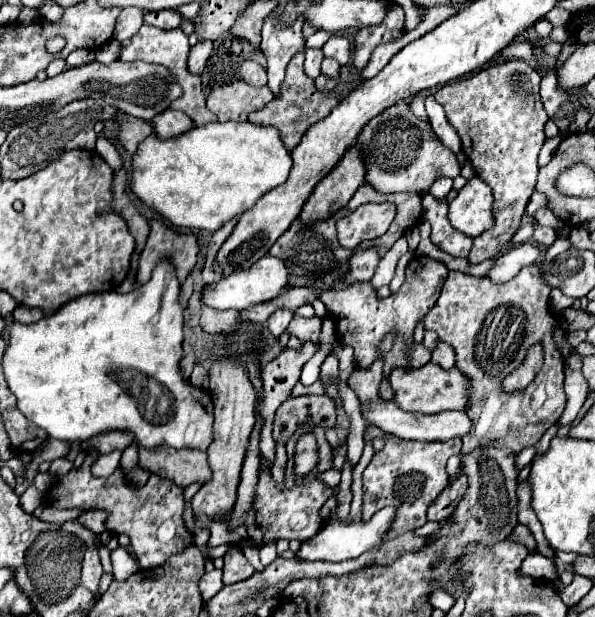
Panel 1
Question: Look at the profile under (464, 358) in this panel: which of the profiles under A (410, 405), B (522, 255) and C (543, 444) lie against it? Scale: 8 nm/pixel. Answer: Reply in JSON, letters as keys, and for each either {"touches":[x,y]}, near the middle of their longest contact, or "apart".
{"A":{"touches":[467,385]},"B":{"touches":[515,276]},"C":{"touches":[544,432]}}

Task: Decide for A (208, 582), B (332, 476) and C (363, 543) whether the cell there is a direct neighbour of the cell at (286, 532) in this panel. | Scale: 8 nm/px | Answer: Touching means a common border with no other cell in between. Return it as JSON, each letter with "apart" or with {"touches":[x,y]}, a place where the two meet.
{"A":"apart","B":{"touches":[321,480]},"C":{"touches":[312,536]}}

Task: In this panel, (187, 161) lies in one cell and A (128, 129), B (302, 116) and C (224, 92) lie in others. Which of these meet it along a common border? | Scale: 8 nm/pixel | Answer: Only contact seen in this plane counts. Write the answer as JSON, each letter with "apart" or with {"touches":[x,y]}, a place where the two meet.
{"A":{"touches":[142,141]},"B":{"touches":[276,128]},"C":{"touches":[231,120]}}

